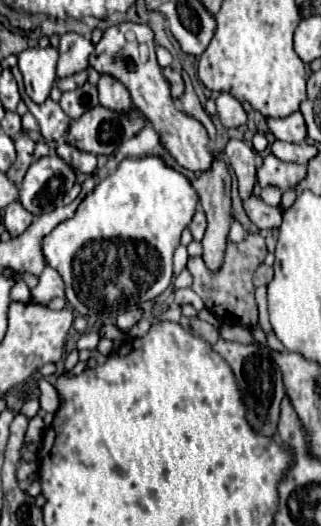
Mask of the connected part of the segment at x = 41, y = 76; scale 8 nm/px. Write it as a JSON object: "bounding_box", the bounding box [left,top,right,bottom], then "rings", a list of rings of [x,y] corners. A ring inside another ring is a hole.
{"bounding_box":[19,46,57,104],"rings":[[[53,46],[47,48],[27,48],[19,54],[19,70],[25,80],[27,96],[41,104],[49,98],[49,92],[55,84],[55,66],[57,66],[57,50]]]}

